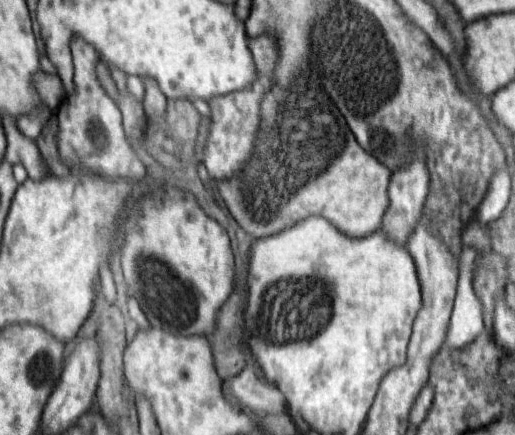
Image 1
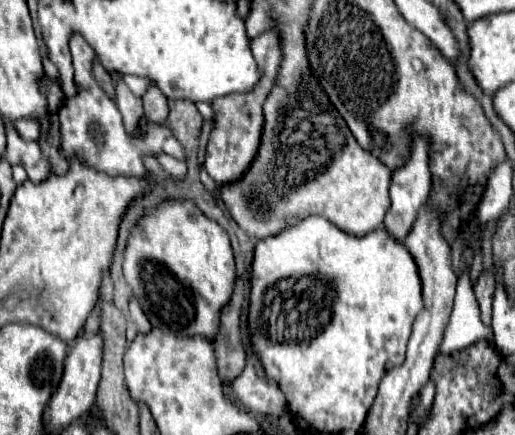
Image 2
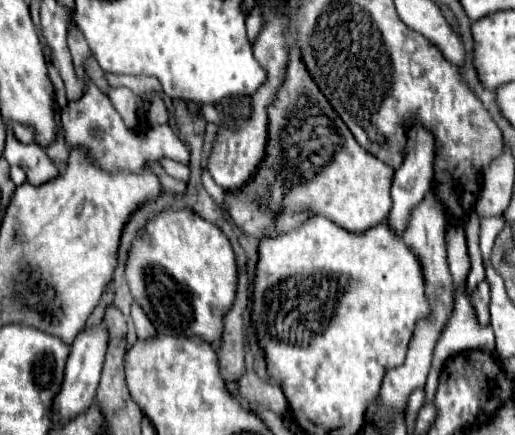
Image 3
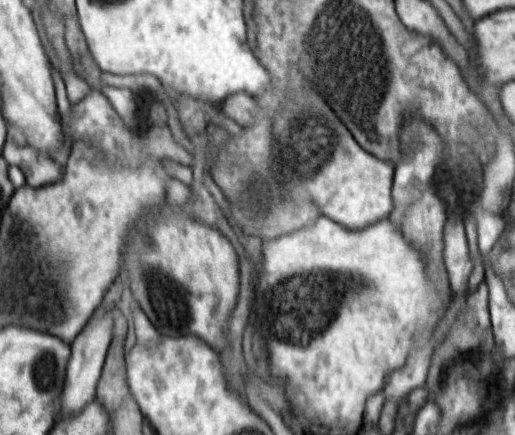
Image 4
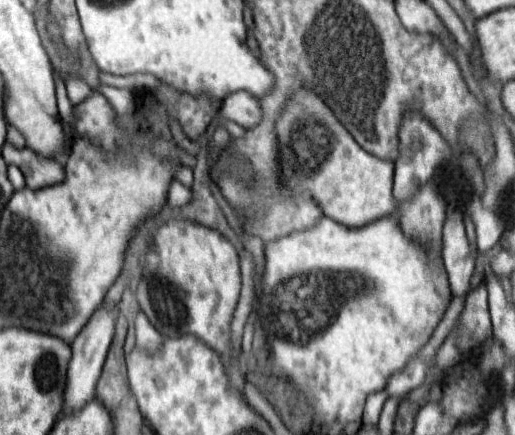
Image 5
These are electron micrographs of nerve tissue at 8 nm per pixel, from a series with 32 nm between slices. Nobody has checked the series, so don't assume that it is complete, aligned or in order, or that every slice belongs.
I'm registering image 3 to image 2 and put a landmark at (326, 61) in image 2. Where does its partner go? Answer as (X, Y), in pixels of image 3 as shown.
(326, 61)

